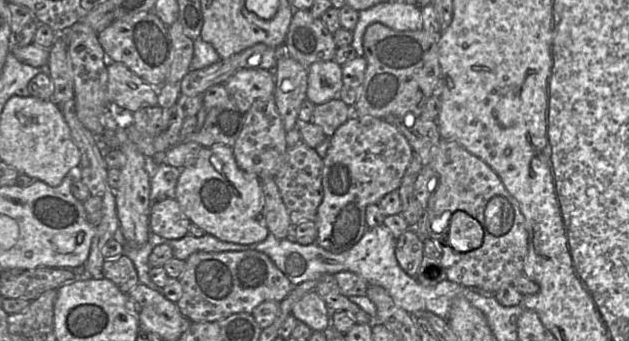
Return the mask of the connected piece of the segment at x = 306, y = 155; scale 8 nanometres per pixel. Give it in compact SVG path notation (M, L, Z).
M303 141L287 150L282 166L274 178L292 225L297 226L304 221L316 223L318 207L324 196L322 169L323 159Z

